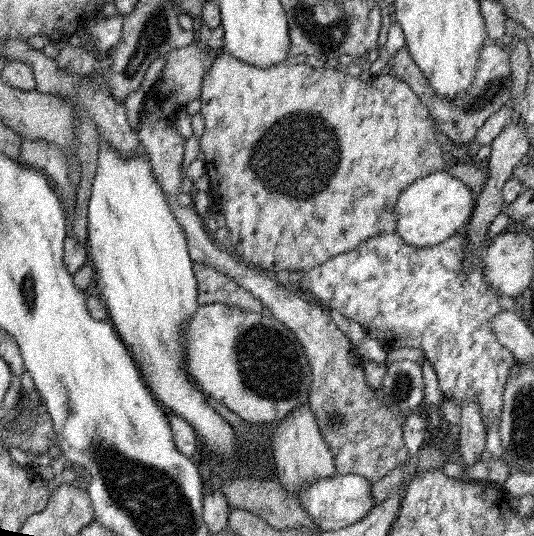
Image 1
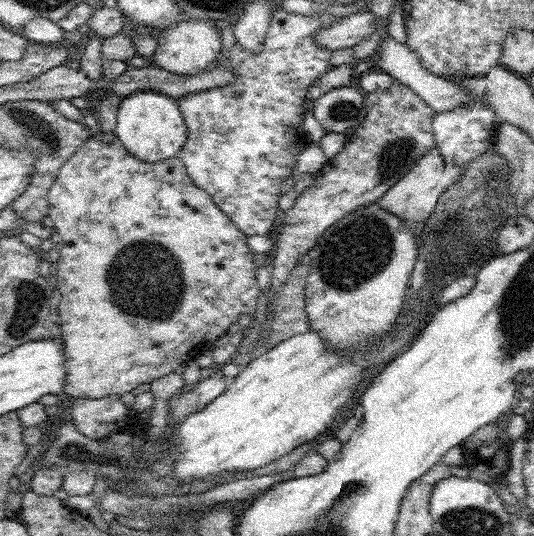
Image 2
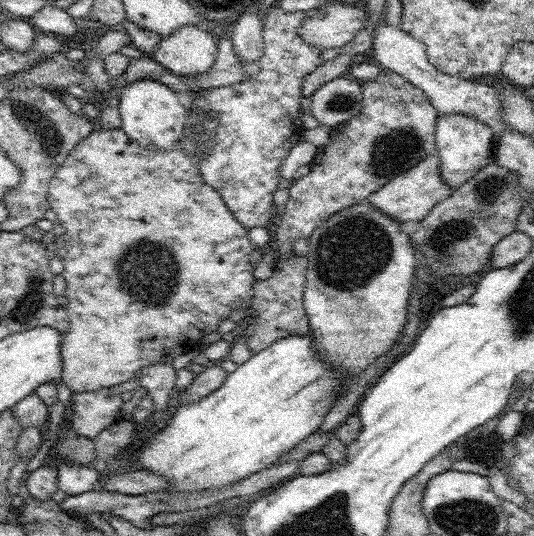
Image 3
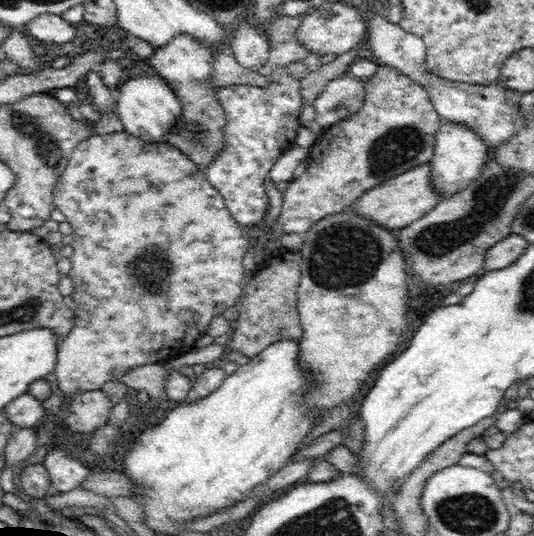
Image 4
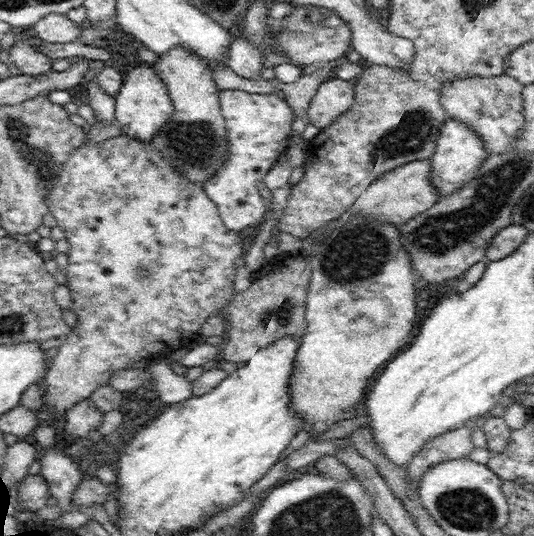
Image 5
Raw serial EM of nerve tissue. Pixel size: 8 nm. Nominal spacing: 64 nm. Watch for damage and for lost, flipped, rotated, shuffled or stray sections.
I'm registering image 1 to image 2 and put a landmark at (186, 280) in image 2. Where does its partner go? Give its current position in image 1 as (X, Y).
(282, 192)

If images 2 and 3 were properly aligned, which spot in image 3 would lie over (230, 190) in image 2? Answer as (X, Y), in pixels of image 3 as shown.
(237, 185)

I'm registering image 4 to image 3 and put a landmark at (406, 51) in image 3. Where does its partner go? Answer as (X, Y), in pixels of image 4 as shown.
(409, 53)

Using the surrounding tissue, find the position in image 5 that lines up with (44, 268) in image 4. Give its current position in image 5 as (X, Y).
(36, 275)

